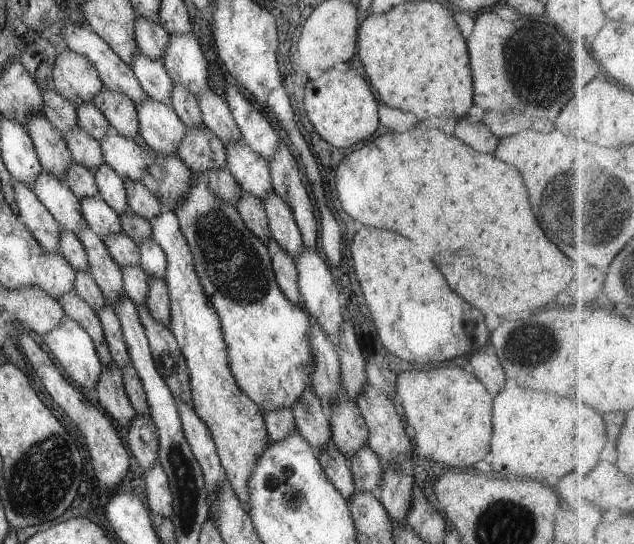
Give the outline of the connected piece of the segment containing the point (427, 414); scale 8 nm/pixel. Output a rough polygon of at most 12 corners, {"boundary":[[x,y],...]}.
{"boundary":[[468,368],[396,378],[414,457],[473,470],[492,396]]}

